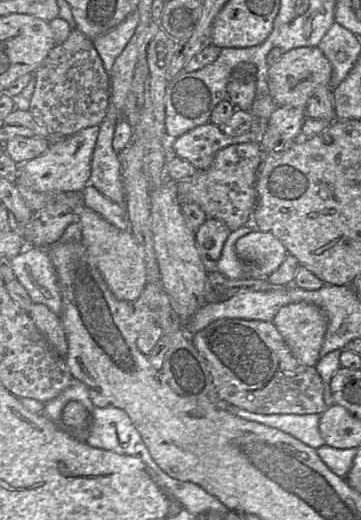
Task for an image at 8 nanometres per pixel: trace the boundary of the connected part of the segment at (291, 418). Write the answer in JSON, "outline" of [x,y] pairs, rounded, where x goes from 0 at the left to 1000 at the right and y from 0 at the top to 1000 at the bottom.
{"outline":[[[634,777],[626,790],[665,804],[679,802],[684,810],[773,825],[873,865],[900,854],[884,831],[889,796],[720,798]]]}

